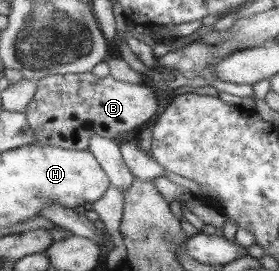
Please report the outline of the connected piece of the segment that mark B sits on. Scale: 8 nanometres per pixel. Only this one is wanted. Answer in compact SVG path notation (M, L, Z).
M91 72L76 74L51 74L37 80L37 91L29 101L25 111L27 123L35 134L35 145L50 145L63 149L85 150L89 136L99 135L117 139L118 135L134 131L141 123L156 117L159 97L150 85L125 83L113 76L97 77Z

